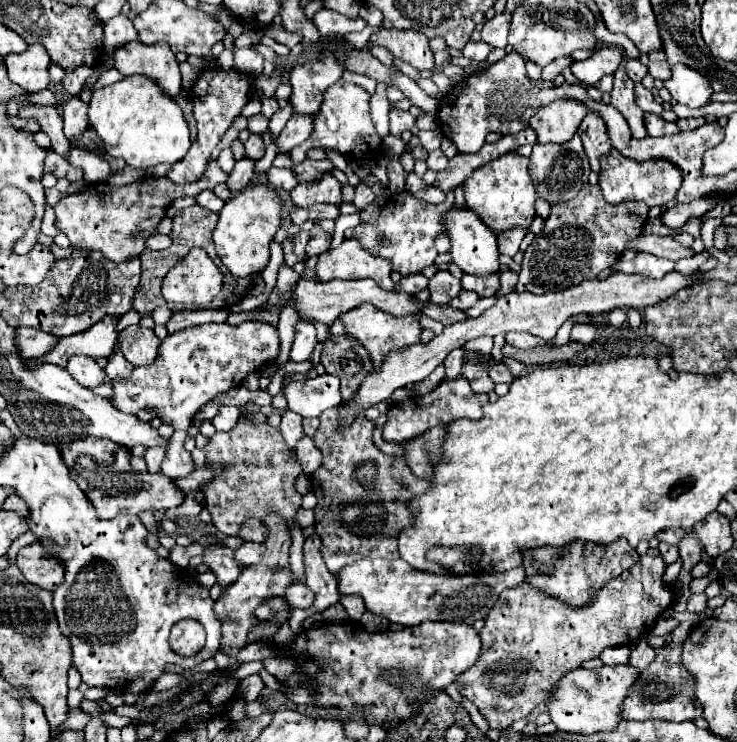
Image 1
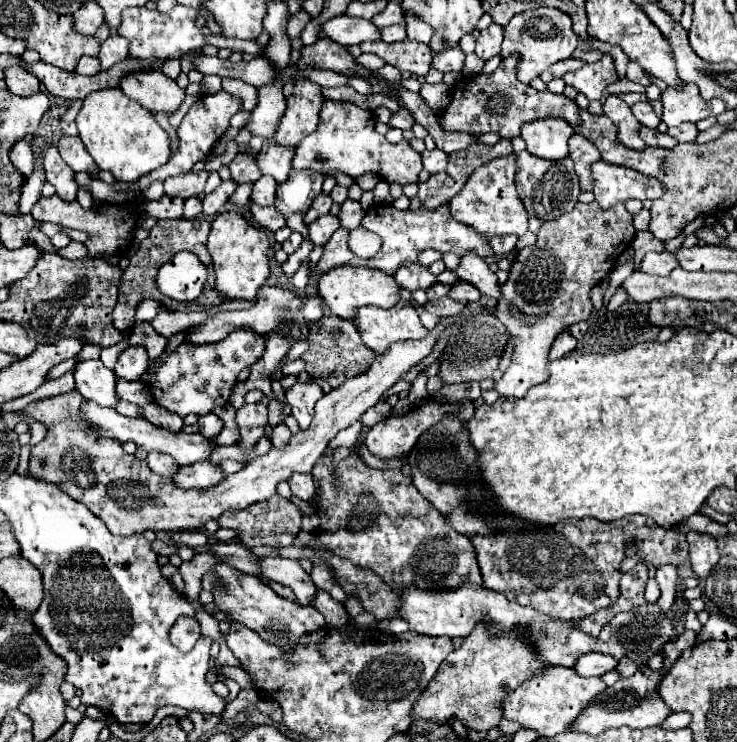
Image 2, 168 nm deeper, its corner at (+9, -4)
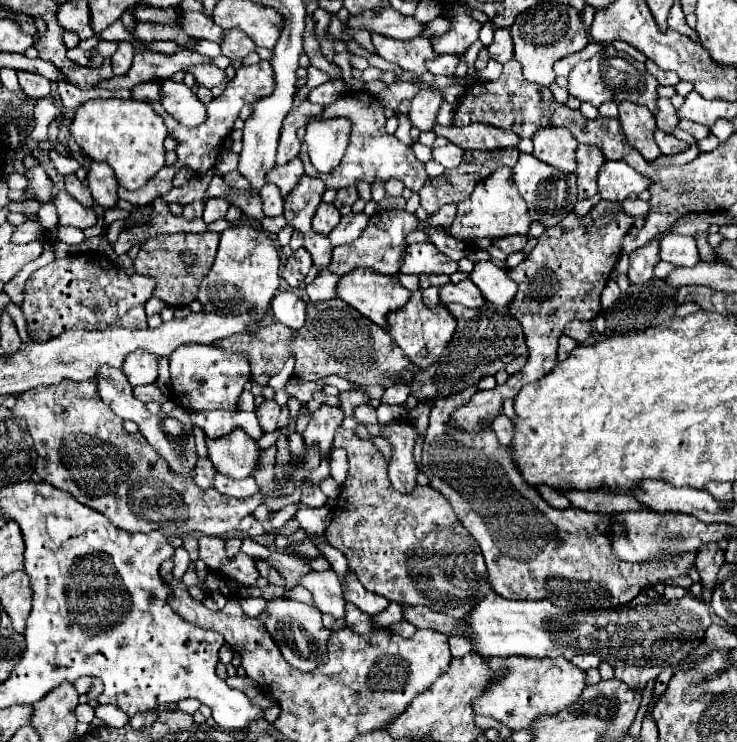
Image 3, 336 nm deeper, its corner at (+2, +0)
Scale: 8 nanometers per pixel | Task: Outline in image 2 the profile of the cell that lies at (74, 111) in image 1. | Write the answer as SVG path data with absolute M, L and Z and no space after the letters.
M62 136L58 140L58 152L64 158L64 162L72 168L72 170L86 170L88 174L96 174L96 162L92 160L92 156L88 154L88 150L84 148L82 140L76 136Z

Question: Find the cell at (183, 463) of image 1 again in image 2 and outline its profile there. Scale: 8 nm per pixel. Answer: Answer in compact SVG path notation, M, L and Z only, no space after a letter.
M198 462L180 466L172 476L172 482L180 488L210 488L212 484L218 484L222 478L224 474L218 466L214 466L212 462Z

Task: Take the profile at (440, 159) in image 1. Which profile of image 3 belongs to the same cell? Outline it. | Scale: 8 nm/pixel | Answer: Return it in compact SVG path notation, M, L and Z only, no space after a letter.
M447 144L443 148L433 148L433 160L441 162L445 168L455 168L461 164L463 160L463 148L455 146L455 144Z

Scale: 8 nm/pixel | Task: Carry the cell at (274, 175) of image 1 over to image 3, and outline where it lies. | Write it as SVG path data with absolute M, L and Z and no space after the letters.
M265 184L261 190L261 202L265 216L281 216L283 214L283 198L279 196L279 188L273 184Z

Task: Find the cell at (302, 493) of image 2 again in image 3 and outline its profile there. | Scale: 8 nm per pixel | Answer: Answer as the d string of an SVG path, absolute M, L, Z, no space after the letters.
M313 486L313 488L305 488L303 490L301 502L307 504L307 506L313 506L313 508L319 508L319 506L323 506L327 502L327 496L321 492L319 486Z

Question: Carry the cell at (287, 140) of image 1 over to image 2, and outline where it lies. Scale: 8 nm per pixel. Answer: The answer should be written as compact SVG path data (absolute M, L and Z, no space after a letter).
M270 140L260 150L258 168L262 170L262 174L270 174L278 182L282 182L286 180L292 168L292 156L294 156L294 146L280 146L278 142Z

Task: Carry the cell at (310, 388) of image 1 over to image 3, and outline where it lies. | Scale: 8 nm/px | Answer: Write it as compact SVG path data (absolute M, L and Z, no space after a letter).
M323 404L319 410L311 414L311 422L301 436L307 448L317 448L321 460L329 460L333 450L333 434L335 428L341 426L343 416L345 414L341 412L341 408L333 408L327 404Z

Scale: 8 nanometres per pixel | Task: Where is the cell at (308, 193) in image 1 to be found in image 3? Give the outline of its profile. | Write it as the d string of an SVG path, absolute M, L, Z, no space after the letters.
M321 204L313 216L313 230L317 234L329 234L341 220L339 210L333 204Z

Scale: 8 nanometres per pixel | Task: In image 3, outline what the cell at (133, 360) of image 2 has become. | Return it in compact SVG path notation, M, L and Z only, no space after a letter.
M133 352L123 364L127 382L135 388L141 384L153 384L157 380L157 360L147 352Z

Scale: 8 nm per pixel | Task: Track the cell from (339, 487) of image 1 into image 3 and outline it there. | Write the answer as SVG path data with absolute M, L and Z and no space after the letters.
M340 426L333 445L346 451L349 469L339 496L339 510L333 510L333 520L329 520L325 536L331 546L339 548L347 556L349 570L359 578L363 588L385 596L391 602L411 606L421 604L457 620L469 616L471 608L491 592L491 584L487 580L487 568L479 544L461 526L447 498L431 486L417 486L411 494L395 492L387 478L387 462L383 460L383 454L370 439L360 438L353 429Z

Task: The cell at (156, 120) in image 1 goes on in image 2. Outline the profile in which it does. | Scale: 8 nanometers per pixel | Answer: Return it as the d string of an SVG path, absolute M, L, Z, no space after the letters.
M120 88L92 92L88 98L84 98L84 106L76 118L76 124L78 124L80 140L84 142L86 150L90 152L90 156L94 158L98 168L110 170L114 174L114 178L120 182L136 182L140 176L168 164L168 160L172 156L170 136L160 128L154 114L150 110L146 110L142 104L138 104L136 100L128 98Z

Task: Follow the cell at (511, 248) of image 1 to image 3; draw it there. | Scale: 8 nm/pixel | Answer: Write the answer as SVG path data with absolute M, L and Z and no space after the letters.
M505 236L503 240L493 240L495 246L499 246L505 254L513 254L513 252L521 252L525 248L527 236Z

